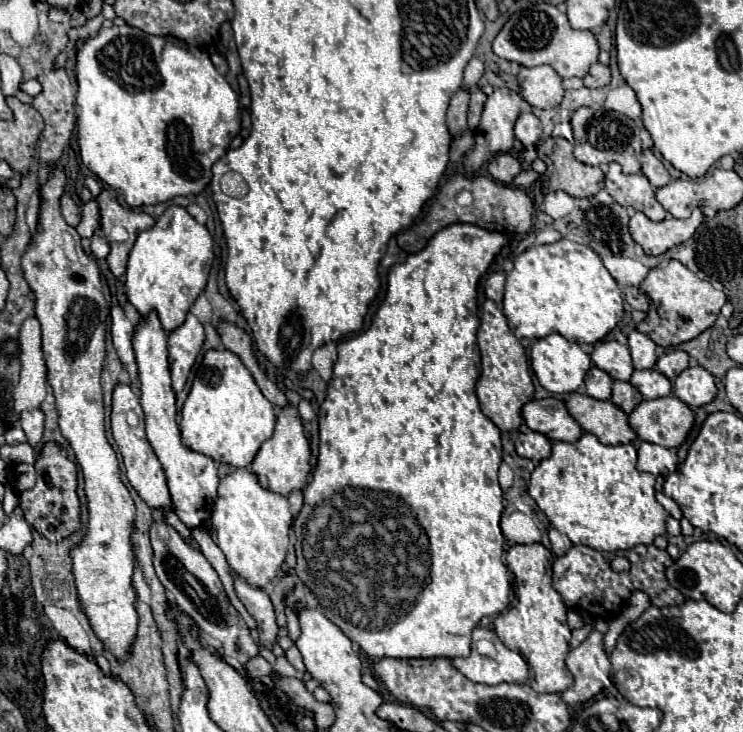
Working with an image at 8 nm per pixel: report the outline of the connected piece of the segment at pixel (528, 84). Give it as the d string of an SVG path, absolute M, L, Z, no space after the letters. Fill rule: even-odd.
M548 64L536 68L522 68L518 74L522 98L536 108L554 108L564 98L562 78Z

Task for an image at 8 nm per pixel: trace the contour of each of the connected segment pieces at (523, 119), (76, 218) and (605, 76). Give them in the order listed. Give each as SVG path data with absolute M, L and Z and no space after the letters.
M532 112L520 114L516 120L516 126L514 126L514 134L528 150L532 150L542 136L542 124Z
M64 194L64 196L60 198L60 206L62 206L62 216L64 216L64 220L66 220L70 226L78 226L78 222L80 222L80 208L78 208L78 204L72 200L72 196Z
M596 62L596 64L592 64L592 68L588 70L588 74L582 80L584 80L586 88L602 88L610 82L610 68Z

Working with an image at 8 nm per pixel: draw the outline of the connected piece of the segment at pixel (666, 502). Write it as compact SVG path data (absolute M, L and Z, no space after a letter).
M658 492L658 494L656 494L656 500L670 512L670 516L674 516L676 520L682 518L682 510L680 510L680 506L678 506L670 496L666 496L664 492Z

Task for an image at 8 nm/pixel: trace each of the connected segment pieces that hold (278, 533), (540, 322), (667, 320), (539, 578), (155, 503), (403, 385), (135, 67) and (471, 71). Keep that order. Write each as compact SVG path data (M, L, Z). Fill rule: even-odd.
M236 468L220 480L210 520L214 542L224 552L232 572L236 572L242 580L248 580L254 588L264 588L278 576L286 558L292 520L288 500L284 496L262 488L250 470Z
M562 238L554 244L532 246L514 260L512 272L506 274L506 292L504 292L502 310L504 310L508 326L516 338L540 340L550 334L562 334L570 342L596 344L608 332L612 332L616 328L616 324L622 320L624 298L622 298L620 286L610 276L610 272L602 264L600 256L596 256L596 252L592 252L592 248L572 242L568 238Z
M670 260L662 268L652 268L640 284L640 290L652 300L652 310L638 330L648 334L662 348L678 346L708 330L726 302L724 292L716 290L708 280L700 280L696 273L690 272L678 260Z
M514 544L508 550L506 562L514 572L518 602L516 606L498 614L498 618L494 620L494 630L506 648L518 652L528 662L534 674L530 686L536 692L562 694L574 684L572 674L564 664L570 650L570 628L566 622L568 608L564 606L560 594L552 588L552 560L554 556L542 544Z
M118 384L114 388L114 400L112 400L112 436L114 436L120 452L122 452L124 466L126 466L126 476L128 476L128 482L132 484L132 488L140 494L140 498L150 508L162 510L164 512L164 522L168 526L172 526L176 532L180 532L182 540L190 542L192 534L184 526L184 522L174 514L174 506L172 506L172 498L170 498L168 486L166 486L166 476L164 476L162 464L158 462L152 446L148 444L148 438L146 438L146 432L144 432L144 410L140 406L140 400L132 392L132 388L126 386L126 384Z
M450 224L436 232L428 246L408 256L406 262L392 266L388 274L388 290L382 306L378 308L372 326L348 340L338 342L338 360L334 364L332 382L328 384L328 396L320 406L319 450L314 478L304 492L304 502L310 508L302 508L294 522L296 540L296 574L304 586L314 594L322 606L322 614L334 622L352 642L356 642L370 658L436 658L436 656L468 656L470 634L482 616L492 616L508 608L512 574L508 572L502 552L504 536L500 532L502 516L502 490L498 484L498 466L502 462L502 438L496 424L486 418L478 406L474 392L476 378L480 376L480 352L476 346L478 318L478 280L486 274L496 254L508 244L502 232L484 230L474 224ZM396 572L404 572L404 584L396 584Z
M112 26L112 28L102 28L96 38L86 40L82 50L78 52L78 64L76 64L76 76L78 76L78 92L76 92L76 106L78 106L77 135L80 144L80 156L82 162L108 186L116 188L118 194L124 196L124 200L130 206L154 206L160 202L168 202L176 196L192 196L202 192L210 180L212 180L212 164L222 158L228 148L232 138L236 137L241 130L241 117L238 95L230 88L230 84L220 76L210 62L208 54L192 47L191 50L176 46L168 42L168 38L160 36L150 36L138 28L132 26Z
M472 56L472 60L468 62L468 66L464 70L464 88L470 90L474 84L478 84L482 72L484 72L484 58L482 56Z

